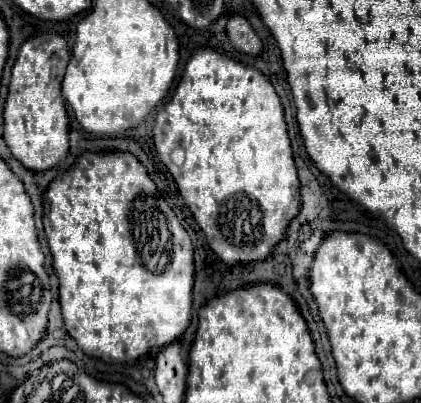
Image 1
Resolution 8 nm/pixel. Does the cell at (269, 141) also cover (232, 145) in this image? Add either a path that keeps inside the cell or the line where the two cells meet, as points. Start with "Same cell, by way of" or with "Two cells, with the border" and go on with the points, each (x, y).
Same cell, by way of (254, 140), (246, 140)

